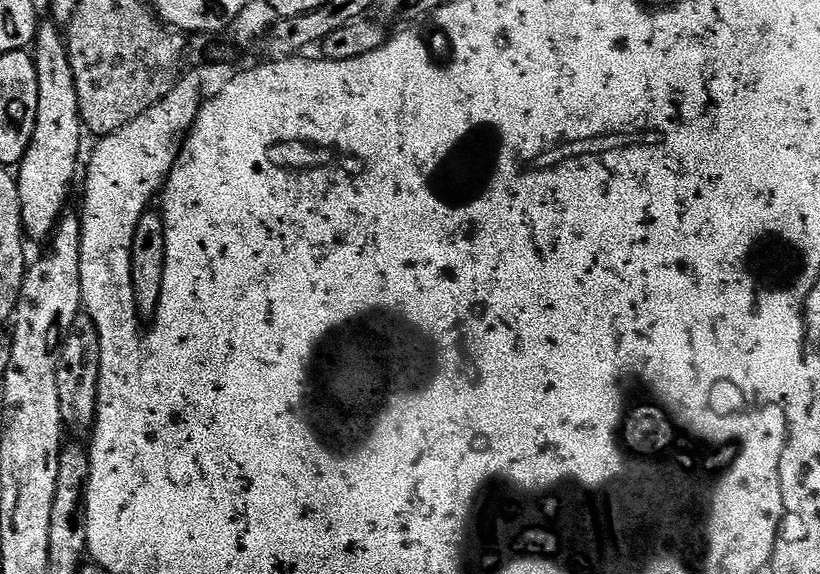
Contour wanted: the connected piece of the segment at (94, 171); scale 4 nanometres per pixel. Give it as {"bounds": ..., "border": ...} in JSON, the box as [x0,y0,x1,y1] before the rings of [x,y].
{"bounds":[78,74,202,262],"border":[[[188,74],[181,75],[172,88],[157,104],[150,106],[134,122],[126,122],[109,136],[101,136],[95,141],[96,149],[88,160],[88,169],[83,169],[84,205],[78,209],[80,217],[80,262],[132,262],[132,238],[143,212],[149,211],[148,204],[163,189],[168,172],[174,166],[176,154],[180,151],[182,137],[192,127],[200,112],[202,95],[200,84]]]}

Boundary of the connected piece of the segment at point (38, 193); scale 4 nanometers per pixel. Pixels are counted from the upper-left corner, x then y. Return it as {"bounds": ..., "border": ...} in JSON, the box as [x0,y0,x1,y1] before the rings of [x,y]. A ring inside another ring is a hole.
{"bounds":[16,22,80,241],"border":[[[52,22],[41,23],[36,29],[34,63],[36,66],[36,107],[32,140],[24,159],[18,165],[16,189],[20,195],[20,223],[23,231],[36,240],[47,241],[64,209],[64,199],[72,179],[77,179],[76,155],[80,152],[80,111],[72,71],[68,65],[68,49],[61,29]]]}

